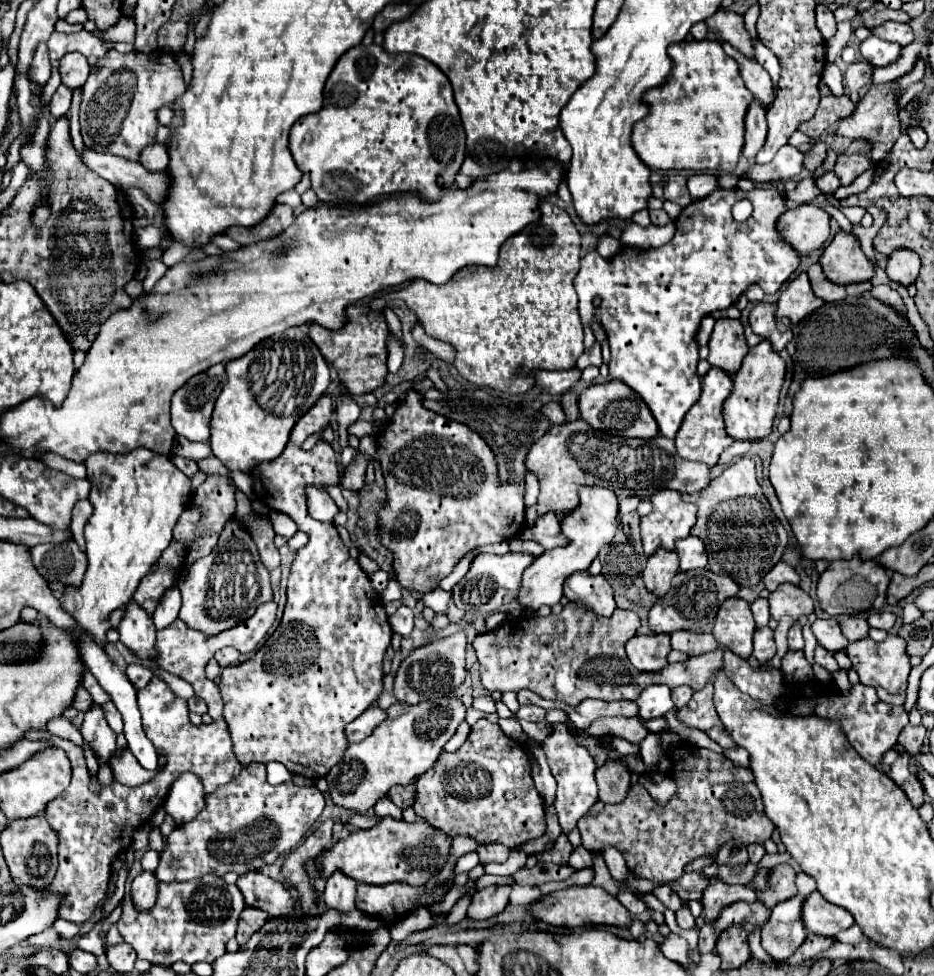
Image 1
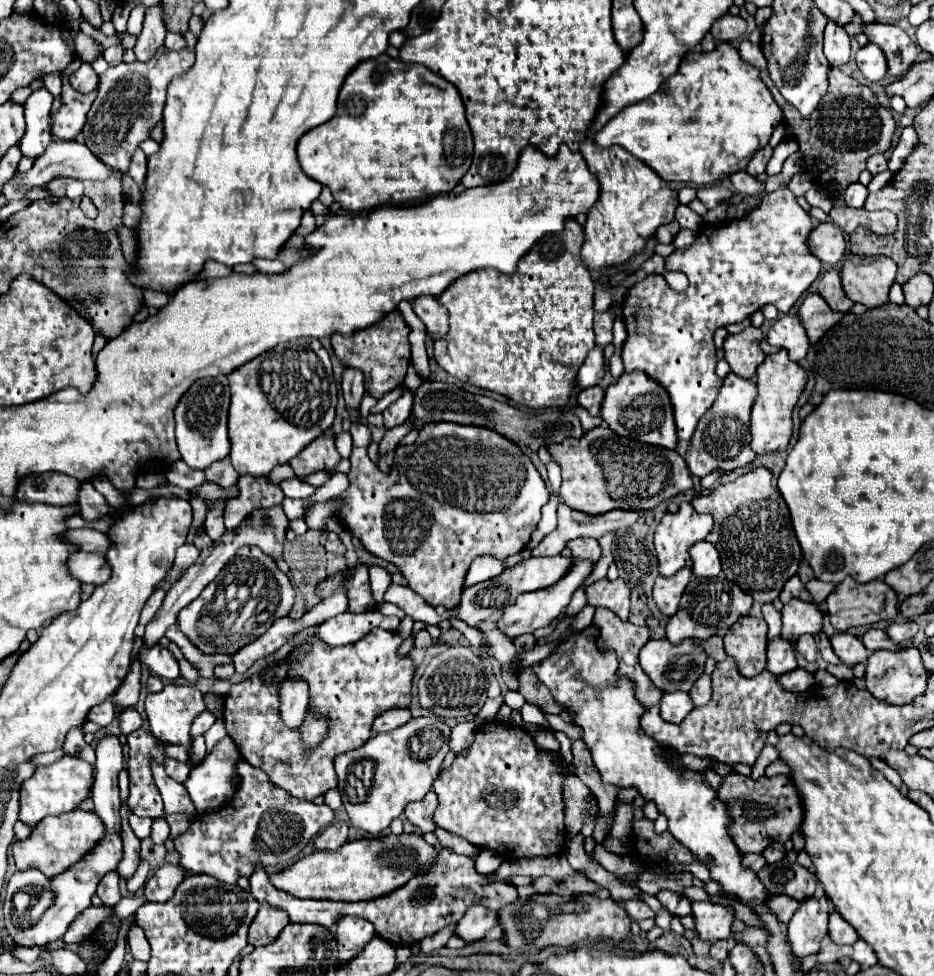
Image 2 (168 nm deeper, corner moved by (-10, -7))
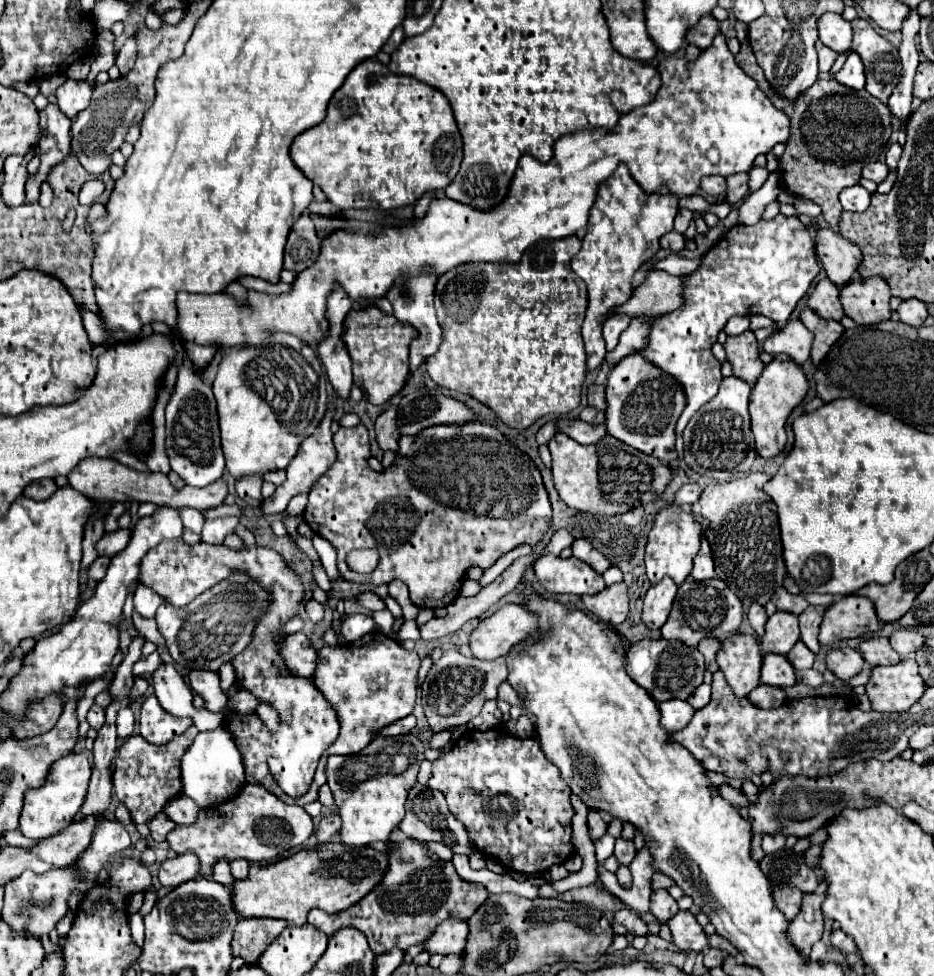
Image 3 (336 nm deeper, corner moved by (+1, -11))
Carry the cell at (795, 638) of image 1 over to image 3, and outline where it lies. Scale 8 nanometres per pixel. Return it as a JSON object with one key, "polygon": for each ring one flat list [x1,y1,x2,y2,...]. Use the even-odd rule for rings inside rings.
{"polygon":[[798,640,798,644,794,644,794,648,788,652,786,658,790,660,790,664,796,670,806,670,806,668,812,668,816,656,814,656,814,652,810,652,806,648,806,644,802,644,802,640]]}

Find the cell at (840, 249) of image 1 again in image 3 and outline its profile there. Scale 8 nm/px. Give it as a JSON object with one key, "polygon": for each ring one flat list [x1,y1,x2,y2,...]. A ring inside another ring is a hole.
{"polygon":[[880,278,852,280,846,288,840,288,840,300,848,318,860,326,878,324,892,318,890,310,890,286]]}

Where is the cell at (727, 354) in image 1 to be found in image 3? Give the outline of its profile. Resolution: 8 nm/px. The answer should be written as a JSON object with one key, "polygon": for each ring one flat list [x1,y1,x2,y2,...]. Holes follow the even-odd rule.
{"polygon":[[746,330,744,334,730,336,724,344,724,350,728,354,728,360,732,362,734,376,746,380,748,384,754,384,764,370,764,362,758,356,760,350,754,332]]}

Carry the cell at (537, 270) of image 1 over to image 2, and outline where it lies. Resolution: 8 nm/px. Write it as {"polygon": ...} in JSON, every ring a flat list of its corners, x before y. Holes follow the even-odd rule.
{"polygon":[[567,218,565,220,565,228,561,232,553,232,553,234,545,234,541,240,537,240,533,244,533,248,519,260,517,272,511,276,499,274,495,270,477,270,477,272,469,272,469,276,461,276,461,280,455,280,449,290,445,290,439,300,441,304,447,308,449,312,449,332,443,334,441,338,433,340,433,356,437,360,437,364,449,372,451,376,459,378,461,382,479,386,483,390,491,390,497,394,503,394,507,398,511,398,517,404,523,404,531,409,539,410,539,408,563,407,569,400,569,394,573,390,573,382,577,376,577,370,581,368,581,364,585,362,585,356,589,354,589,350,593,350,595,346,595,338,593,338,593,280,591,274,587,270,587,266,581,260,581,244,583,244,583,228,579,226,579,222,575,218]]}

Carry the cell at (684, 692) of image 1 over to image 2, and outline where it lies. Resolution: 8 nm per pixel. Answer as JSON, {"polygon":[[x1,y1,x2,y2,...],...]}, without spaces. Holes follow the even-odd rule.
{"polygon":[[703,674,701,678,697,678,695,686,689,690,689,696,693,700,695,706,705,706,711,698,711,678,709,674]]}

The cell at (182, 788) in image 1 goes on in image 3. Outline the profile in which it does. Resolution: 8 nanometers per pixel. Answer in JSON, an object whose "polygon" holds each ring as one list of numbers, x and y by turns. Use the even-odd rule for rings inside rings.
{"polygon":[[224,726,210,732,200,732,182,756,182,792,192,798,200,808,208,808,238,796,244,784,244,760,232,732]]}

